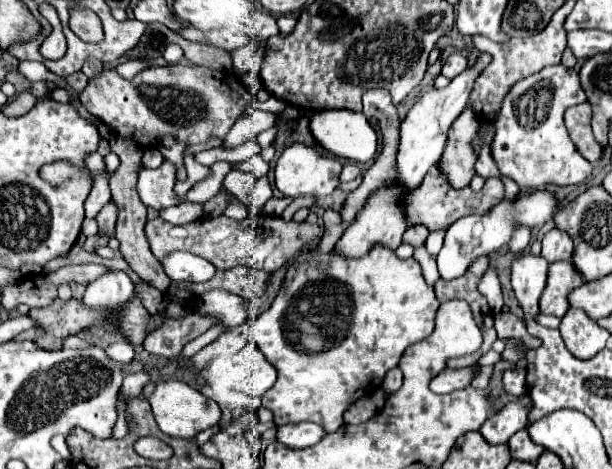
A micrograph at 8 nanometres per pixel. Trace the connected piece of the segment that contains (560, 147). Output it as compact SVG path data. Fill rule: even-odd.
M563 64L545 66L537 74L515 82L495 118L497 130L491 142L491 156L499 174L515 180L523 192L543 190L549 184L569 186L587 180L593 164L579 154L563 124L565 110L581 102L585 102L585 92L579 84L579 74Z

